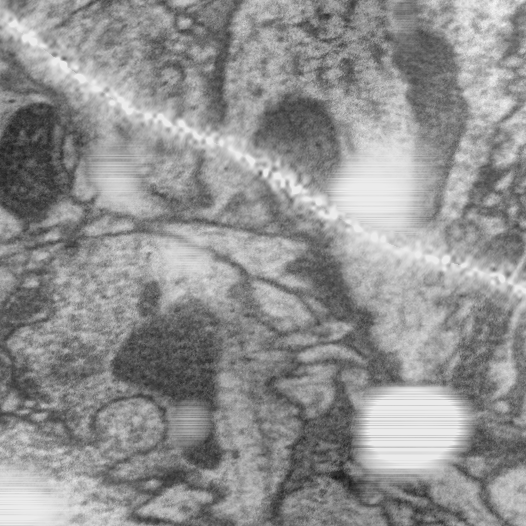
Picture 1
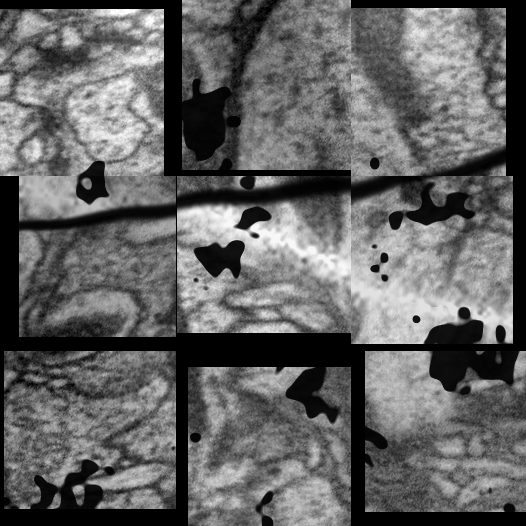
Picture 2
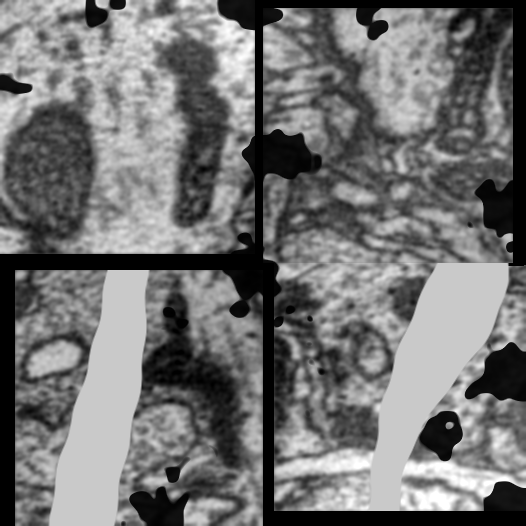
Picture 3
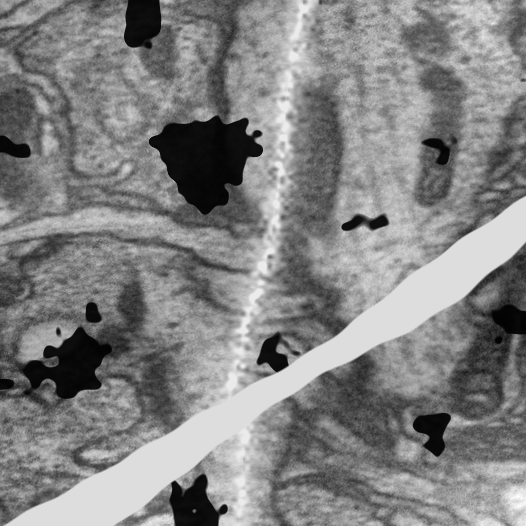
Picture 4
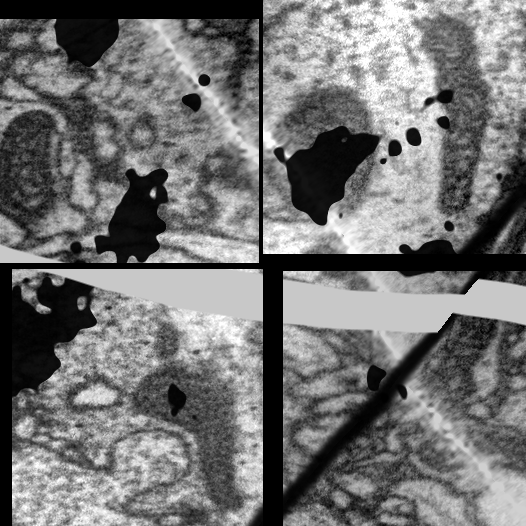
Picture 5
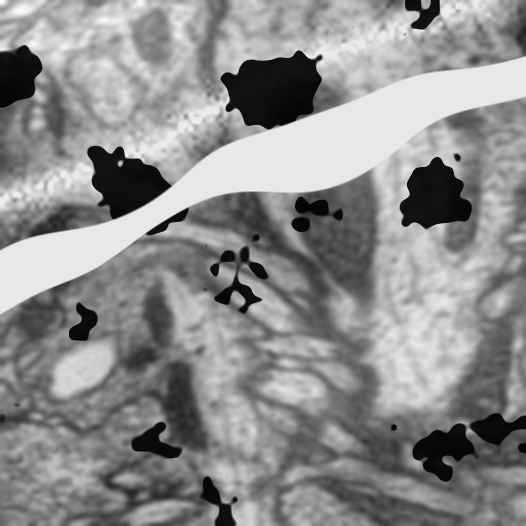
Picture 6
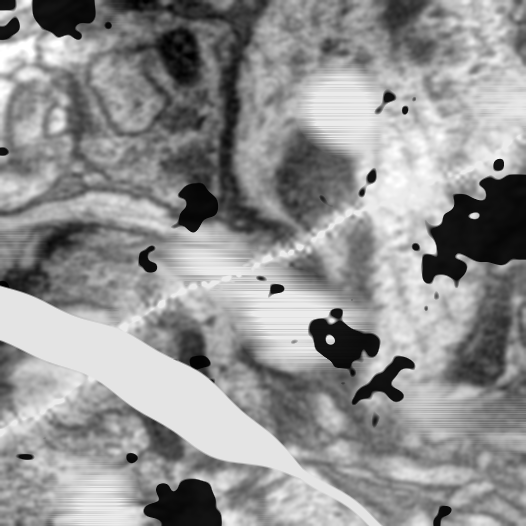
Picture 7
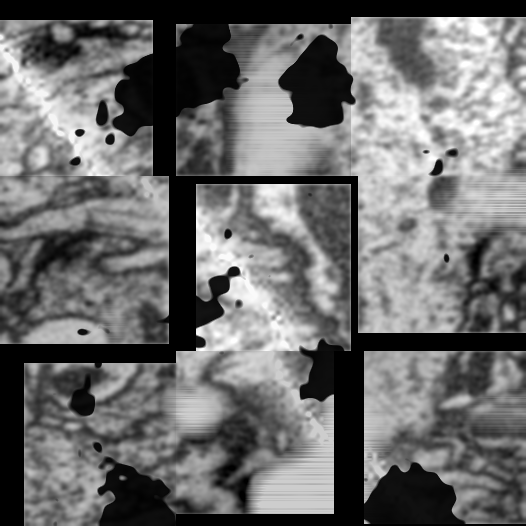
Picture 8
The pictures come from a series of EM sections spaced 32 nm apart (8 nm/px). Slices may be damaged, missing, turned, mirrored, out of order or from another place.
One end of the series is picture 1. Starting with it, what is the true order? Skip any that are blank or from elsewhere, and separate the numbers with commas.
1, 5, 3, 4, 6, 7, 8, 2

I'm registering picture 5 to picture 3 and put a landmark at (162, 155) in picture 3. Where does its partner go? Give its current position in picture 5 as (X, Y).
(430, 143)

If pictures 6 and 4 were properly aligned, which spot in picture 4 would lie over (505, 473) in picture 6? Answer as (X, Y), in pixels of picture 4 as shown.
(501, 466)

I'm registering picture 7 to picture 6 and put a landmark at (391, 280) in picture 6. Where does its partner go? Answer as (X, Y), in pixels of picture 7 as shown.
(386, 224)

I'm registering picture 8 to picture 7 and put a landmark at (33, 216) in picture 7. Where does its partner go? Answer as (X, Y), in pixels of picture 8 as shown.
(31, 226)

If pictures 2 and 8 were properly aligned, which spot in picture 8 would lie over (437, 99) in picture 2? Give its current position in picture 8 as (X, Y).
(459, 85)

